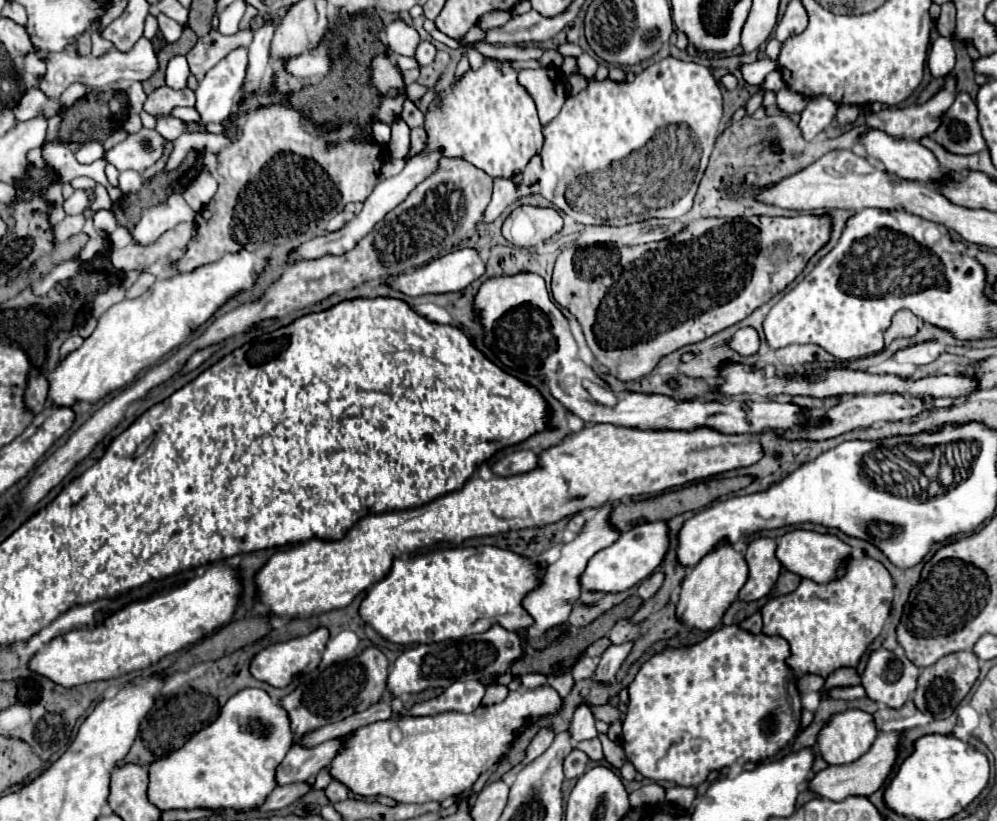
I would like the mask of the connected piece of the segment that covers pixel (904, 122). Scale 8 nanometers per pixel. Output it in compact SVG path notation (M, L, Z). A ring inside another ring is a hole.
M948 74L942 90L938 90L934 96L930 96L924 104L910 106L910 108L882 108L880 112L872 112L866 116L864 128L882 130L888 136L898 138L898 140L920 140L922 136L932 136L938 130L944 112L954 104L954 100L956 100L956 78L952 74Z

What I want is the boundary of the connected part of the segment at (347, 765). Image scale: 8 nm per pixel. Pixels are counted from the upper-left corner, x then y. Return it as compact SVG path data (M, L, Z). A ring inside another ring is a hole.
M542 684L534 690L522 688L522 692L512 690L504 702L492 706L478 706L470 714L438 714L438 718L390 718L384 722L374 722L364 726L346 742L346 746L338 752L338 756L330 764L330 774L334 780L340 780L354 794L360 796L388 796L396 802L442 802L450 796L458 796L468 790L484 770L488 770L494 762L506 760L508 750L514 744L514 736L518 730L526 730L534 726L538 720L546 716L554 716L562 710L560 694Z

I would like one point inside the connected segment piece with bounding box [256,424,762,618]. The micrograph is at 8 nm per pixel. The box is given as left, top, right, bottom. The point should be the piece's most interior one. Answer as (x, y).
(601, 464)

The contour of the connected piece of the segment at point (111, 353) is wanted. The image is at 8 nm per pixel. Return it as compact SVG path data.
M248 250L224 254L216 262L154 282L140 298L110 306L100 316L94 334L50 374L50 404L72 406L76 400L98 402L108 392L126 386L140 370L154 366L164 354L184 344L196 328L210 320L238 292L254 288L266 264L268 254Z

